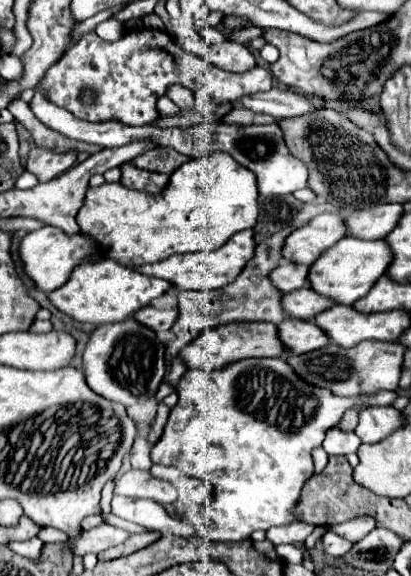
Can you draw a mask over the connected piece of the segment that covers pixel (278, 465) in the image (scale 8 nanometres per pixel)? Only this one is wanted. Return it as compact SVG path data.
M243 359L221 371L187 371L179 381L179 401L169 413L165 433L151 451L153 463L173 465L185 475L205 479L213 485L213 501L201 507L196 517L188 517L199 537L209 541L245 541L253 531L267 531L273 525L295 521L289 513L299 499L303 483L311 477L311 451L322 445L325 431L340 422L345 411L359 403L393 405L395 391L379 391L369 397L341 399L327 389L305 385L285 359Z

